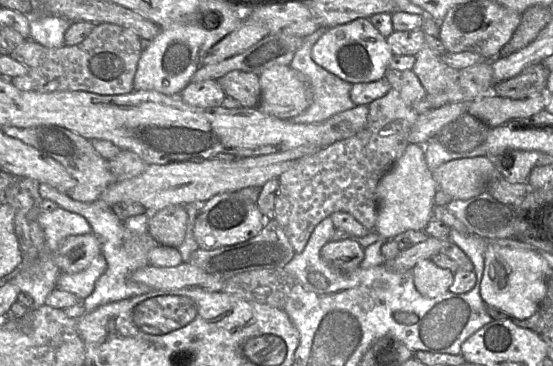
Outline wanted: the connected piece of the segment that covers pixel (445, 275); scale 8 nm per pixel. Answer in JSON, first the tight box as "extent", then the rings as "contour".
{"extent":[413,259,454,298],"contour":[[[432,259],[420,260],[413,268],[414,283],[419,293],[434,298],[450,291],[454,273],[434,264]]]}

